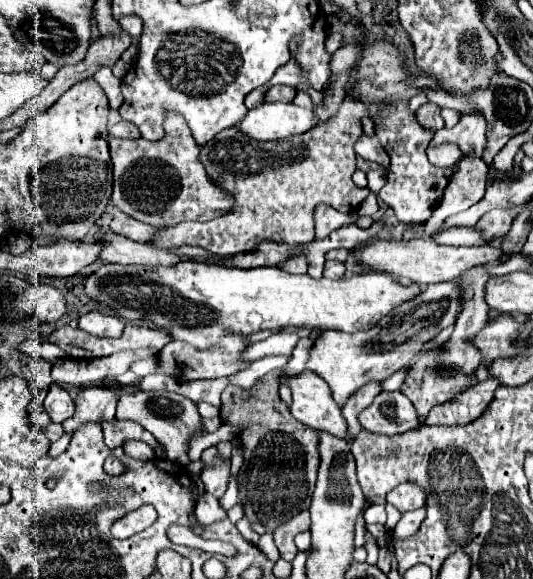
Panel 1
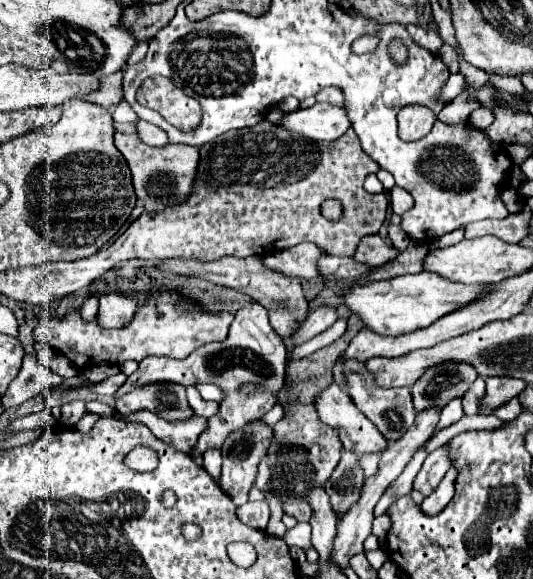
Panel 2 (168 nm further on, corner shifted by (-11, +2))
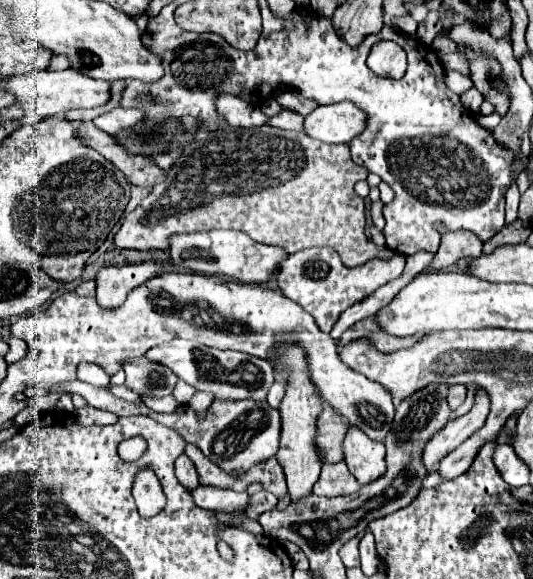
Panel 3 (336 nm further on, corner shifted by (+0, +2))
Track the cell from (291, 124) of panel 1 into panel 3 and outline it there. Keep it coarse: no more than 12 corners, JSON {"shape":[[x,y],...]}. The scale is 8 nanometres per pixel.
{"shape":[[353,102],[317,106],[303,120],[307,136],[349,144],[365,126]]}

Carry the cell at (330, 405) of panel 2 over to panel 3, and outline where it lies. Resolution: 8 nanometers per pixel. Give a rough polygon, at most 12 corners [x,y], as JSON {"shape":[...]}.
{"shape":[[349,426],[343,460],[367,484],[385,472],[385,446]]}

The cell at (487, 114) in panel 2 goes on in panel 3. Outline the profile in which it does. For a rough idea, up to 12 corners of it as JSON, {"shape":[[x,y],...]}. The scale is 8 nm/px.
{"shape":[[477,114],[475,122],[485,130],[493,130],[499,124],[501,116]]}

